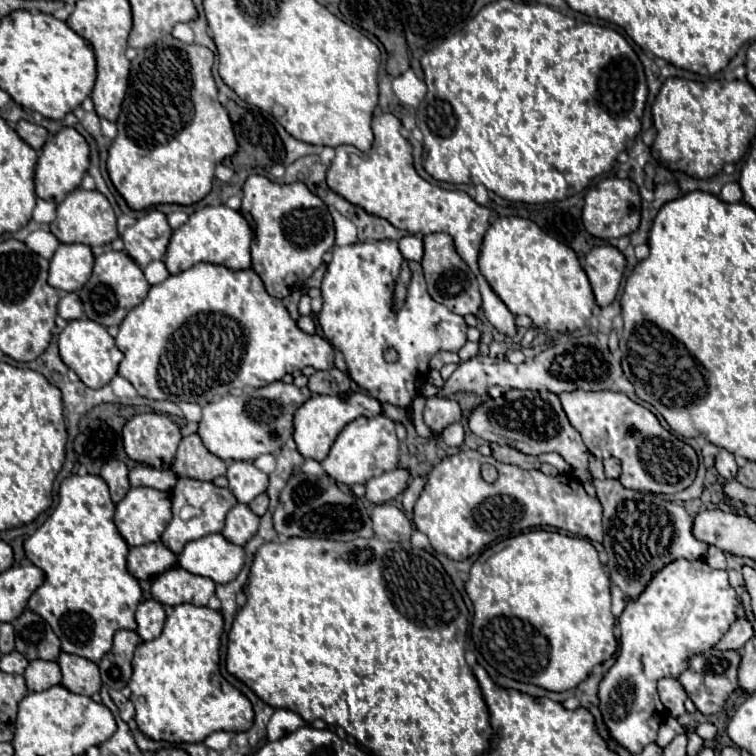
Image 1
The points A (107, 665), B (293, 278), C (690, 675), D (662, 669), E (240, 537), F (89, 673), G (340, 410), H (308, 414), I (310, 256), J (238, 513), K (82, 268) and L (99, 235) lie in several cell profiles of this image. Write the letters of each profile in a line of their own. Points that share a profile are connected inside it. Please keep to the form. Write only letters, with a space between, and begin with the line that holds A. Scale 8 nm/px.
A
B I
C
D
E J
F
G H
K
L

